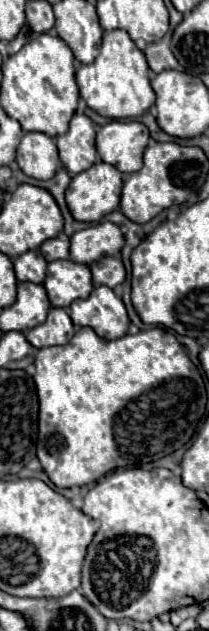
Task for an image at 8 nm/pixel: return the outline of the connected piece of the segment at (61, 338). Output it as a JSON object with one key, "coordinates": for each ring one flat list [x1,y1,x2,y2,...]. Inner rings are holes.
{"coordinates":[[57,307,49,309,45,323,41,323,35,329,29,329,25,333,27,341,37,349,51,347,51,345,65,345,67,341,71,341,73,335,75,335,75,327,73,327,67,311,57,309]]}

